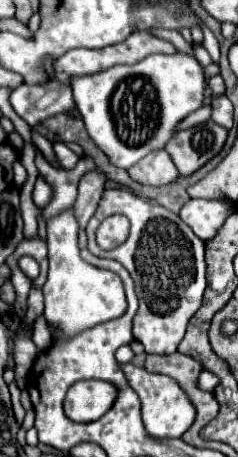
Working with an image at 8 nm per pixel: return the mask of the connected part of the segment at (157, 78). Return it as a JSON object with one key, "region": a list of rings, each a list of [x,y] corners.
{"region":[[[176,51],[172,55],[148,55],[134,65],[114,65],[112,69],[104,69],[94,75],[76,75],[70,79],[70,85],[88,135],[110,157],[110,161],[122,169],[130,169],[150,151],[162,149],[174,135],[174,125],[188,113],[200,109],[204,99],[204,71],[192,55],[182,51]]]}

